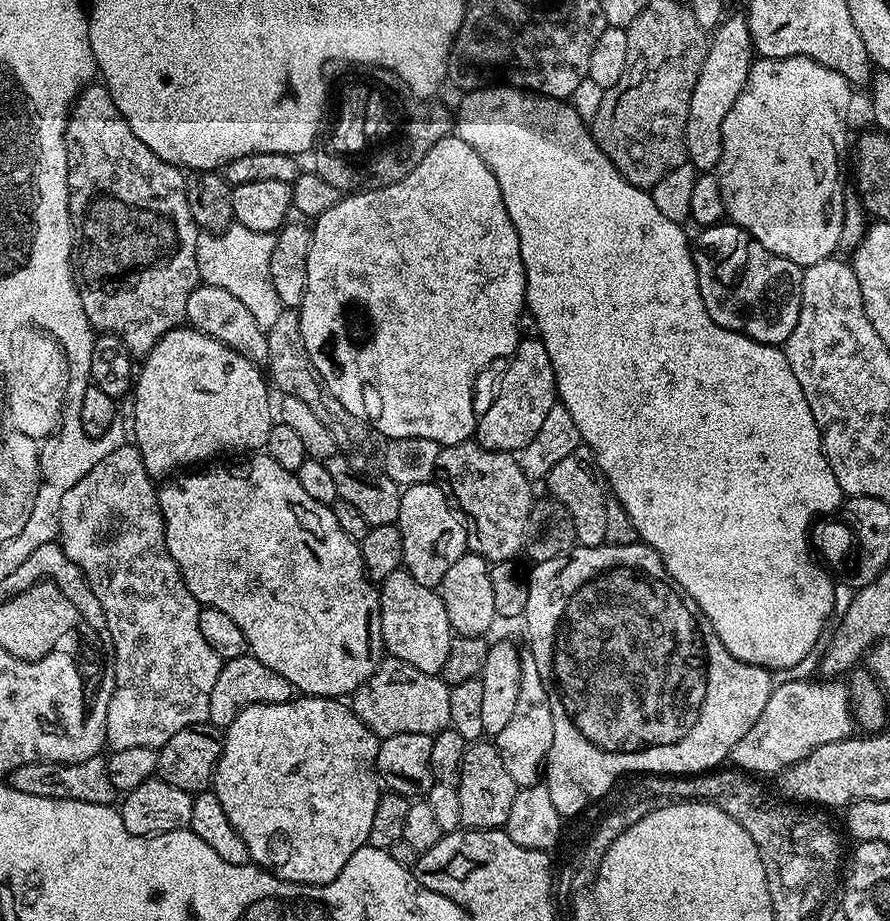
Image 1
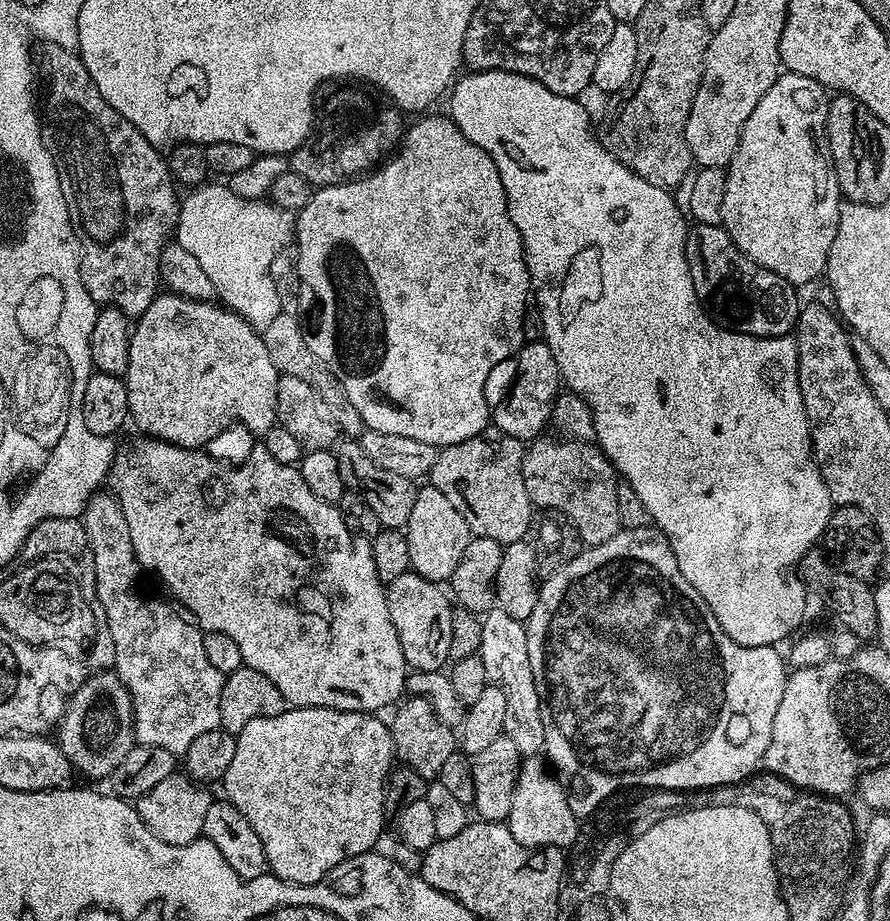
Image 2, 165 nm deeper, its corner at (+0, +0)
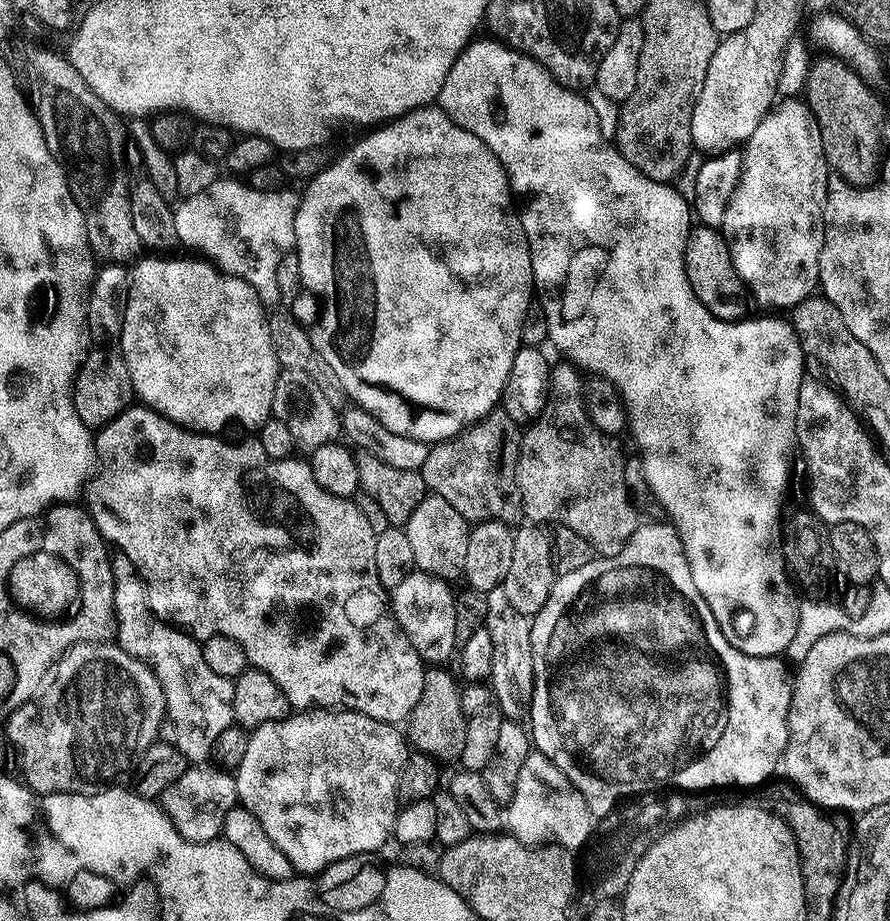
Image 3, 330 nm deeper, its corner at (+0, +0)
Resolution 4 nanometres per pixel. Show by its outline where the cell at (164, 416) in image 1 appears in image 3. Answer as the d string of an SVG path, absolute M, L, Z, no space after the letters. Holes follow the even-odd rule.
M148 254L145 260L137 259L131 265L128 273L128 291L124 297L124 317L122 318L122 330L118 337L118 351L120 357L126 362L126 370L130 370L130 382L132 383L135 399L143 407L153 408L155 412L177 424L179 428L189 428L192 432L220 434L225 431L223 428L227 424L232 423L241 424L244 428L259 430L272 416L274 386L278 382L281 367L278 358L274 354L274 342L270 342L269 313L259 300L256 288L250 282L246 282L242 278L233 276L231 273L217 267L210 259L163 260L160 256L163 255Z

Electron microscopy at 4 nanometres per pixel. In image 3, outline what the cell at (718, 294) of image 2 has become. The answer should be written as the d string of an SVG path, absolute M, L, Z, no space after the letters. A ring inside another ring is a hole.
M703 226L693 227L691 234L686 238L684 265L690 290L694 290L698 302L702 302L702 306L706 306L710 314L714 314L719 320L734 321L745 315L746 289L732 265L728 242L724 238L723 231Z

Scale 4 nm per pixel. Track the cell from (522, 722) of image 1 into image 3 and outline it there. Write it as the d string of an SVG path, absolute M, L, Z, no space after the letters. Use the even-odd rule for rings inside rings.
M503 587L491 588L486 595L488 601L484 627L487 628L490 638L494 641L494 670L491 674L494 696L509 713L516 714L519 708L527 709L533 701L532 621L529 616L518 614L518 610L510 606L510 598L506 598Z

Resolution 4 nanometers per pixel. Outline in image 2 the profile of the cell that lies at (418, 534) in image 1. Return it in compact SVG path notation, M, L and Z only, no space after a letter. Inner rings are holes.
M431 486L421 487L414 498L414 511L410 514L406 535L412 559L411 571L437 582L443 581L443 576L444 579L451 578L458 566L460 552L466 550L470 539L466 522L460 519L457 508L450 506L450 498Z

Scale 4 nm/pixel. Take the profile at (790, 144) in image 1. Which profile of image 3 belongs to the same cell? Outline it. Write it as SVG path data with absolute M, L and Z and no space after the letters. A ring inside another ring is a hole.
M781 99L766 118L758 122L758 130L754 130L749 138L743 151L742 178L726 206L722 231L728 242L732 265L751 299L753 296L764 310L791 310L818 288L818 258L824 241L822 201L828 194L830 169L822 150L822 138L815 127L816 119L803 99Z

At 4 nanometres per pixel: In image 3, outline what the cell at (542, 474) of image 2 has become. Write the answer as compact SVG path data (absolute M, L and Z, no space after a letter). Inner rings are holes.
M560 362L551 369L548 378L548 401L538 418L523 429L520 453L516 463L516 481L520 491L523 515L533 524L559 526L582 534L590 542L593 553L613 556L628 545L628 539L642 523L631 492L628 491L624 461L626 452L620 449L620 440L607 436L592 424L586 403L586 380L581 369L571 362Z

